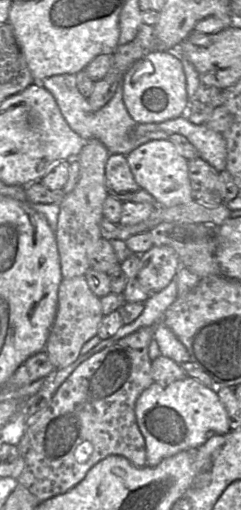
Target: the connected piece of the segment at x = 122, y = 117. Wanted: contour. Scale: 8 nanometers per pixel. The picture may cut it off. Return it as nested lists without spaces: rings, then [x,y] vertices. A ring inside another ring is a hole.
[[[60,74],[50,76],[39,82],[55,98],[57,105],[70,126],[84,141],[89,139],[98,139],[107,148],[110,154],[128,155],[140,145],[157,139],[168,139],[170,135],[164,131],[148,132],[144,136],[133,136],[132,129],[136,124],[128,113],[123,101],[122,83],[120,83],[107,104],[99,110],[90,109],[88,99],[86,99],[78,90],[76,85],[76,75]]]

